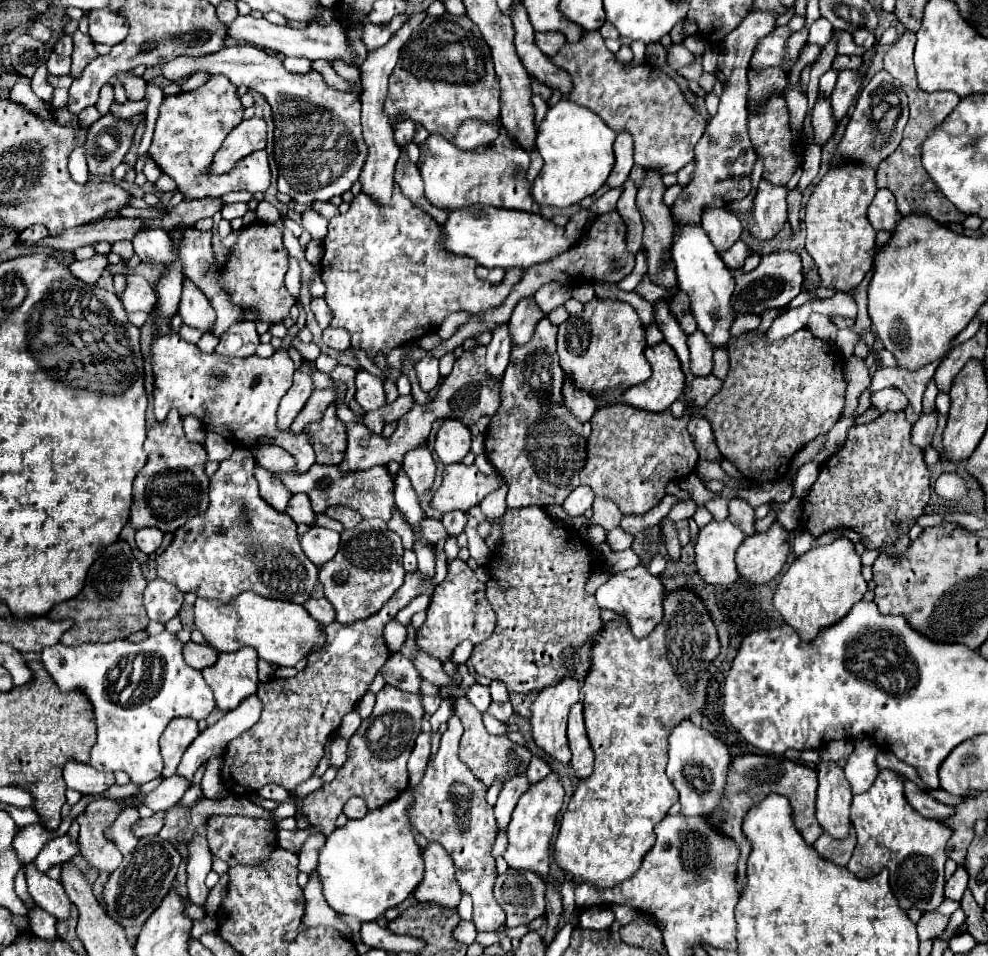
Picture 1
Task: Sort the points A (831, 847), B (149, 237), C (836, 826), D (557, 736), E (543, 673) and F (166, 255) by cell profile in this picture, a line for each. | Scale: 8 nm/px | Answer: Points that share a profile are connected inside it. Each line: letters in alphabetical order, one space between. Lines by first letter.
A
B F
C
D
E

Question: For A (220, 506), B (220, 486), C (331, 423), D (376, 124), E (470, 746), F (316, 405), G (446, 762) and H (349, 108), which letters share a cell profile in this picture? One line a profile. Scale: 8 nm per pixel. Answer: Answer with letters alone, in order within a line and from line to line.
A B
C
D
E
F
G
H

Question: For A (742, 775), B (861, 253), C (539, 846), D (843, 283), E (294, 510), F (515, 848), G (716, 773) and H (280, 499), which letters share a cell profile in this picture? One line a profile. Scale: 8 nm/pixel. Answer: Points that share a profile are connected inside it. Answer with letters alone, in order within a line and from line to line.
A
B D
C F
E
G
H

